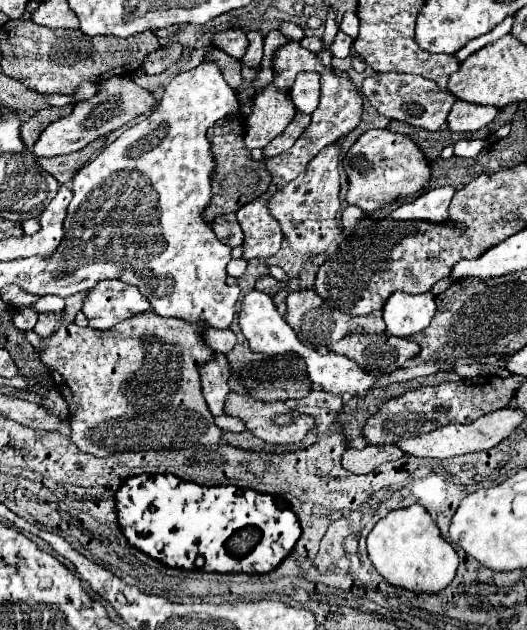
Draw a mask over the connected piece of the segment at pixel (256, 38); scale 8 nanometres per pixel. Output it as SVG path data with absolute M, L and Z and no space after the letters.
M249 31L249 33L247 33L247 39L249 39L249 46L241 62L250 67L258 67L261 65L264 56L263 39L265 39L265 37L263 37L261 31Z

